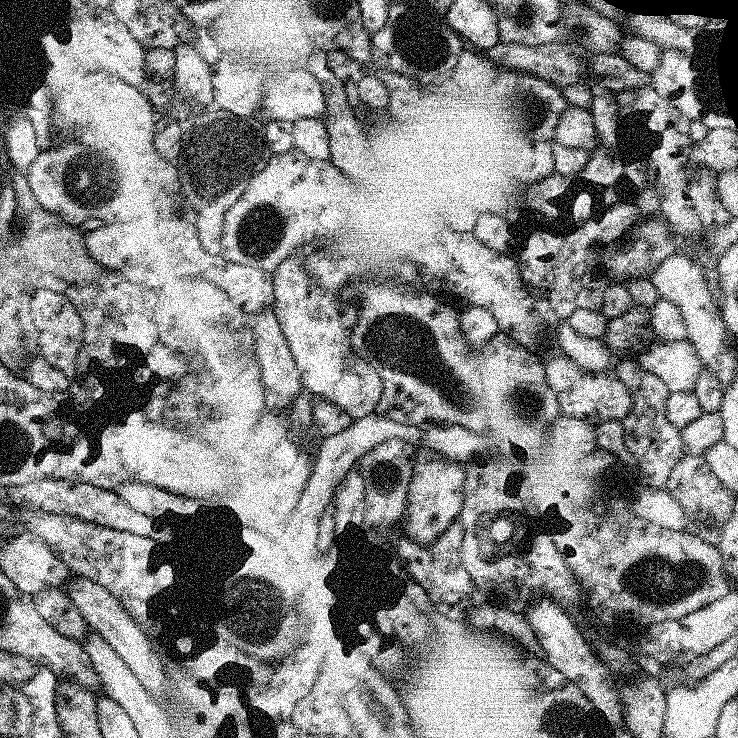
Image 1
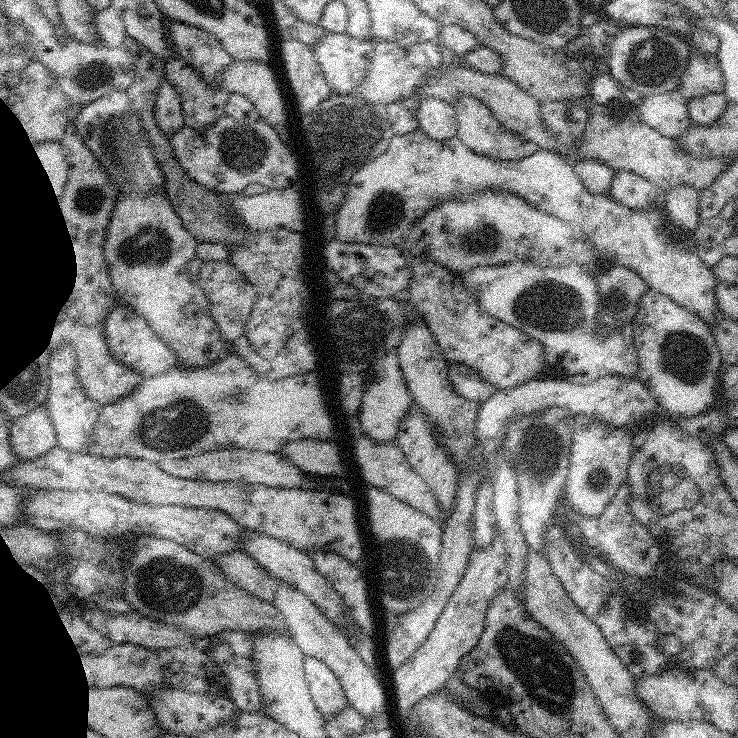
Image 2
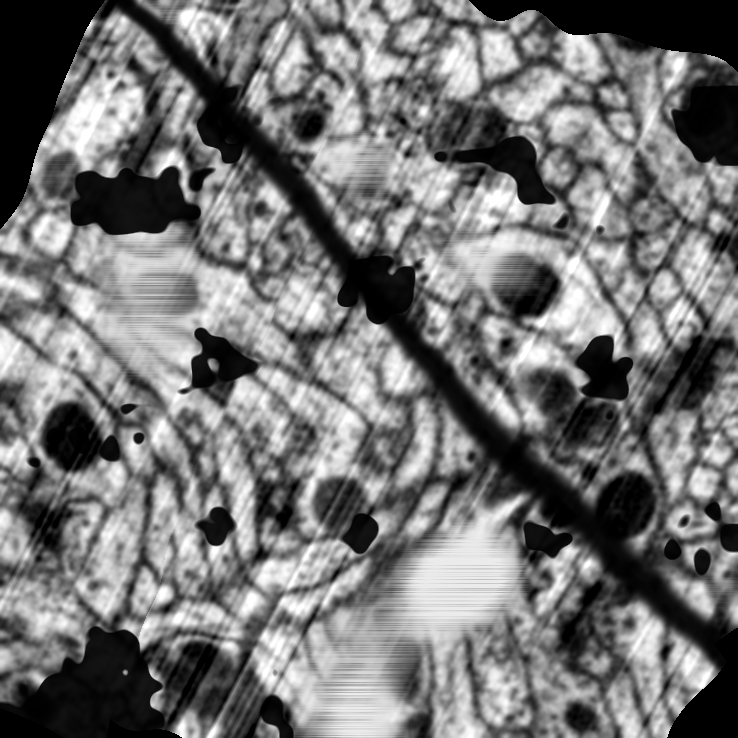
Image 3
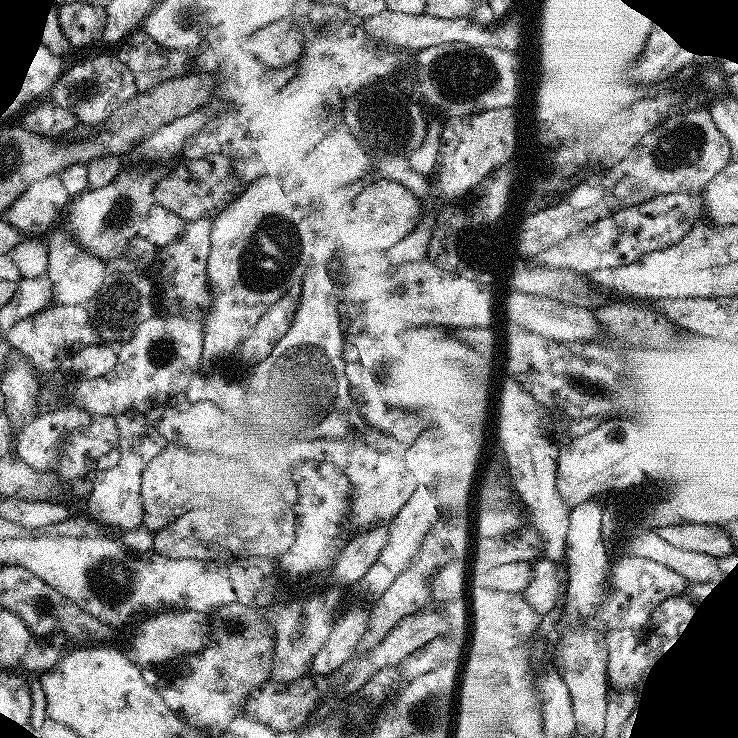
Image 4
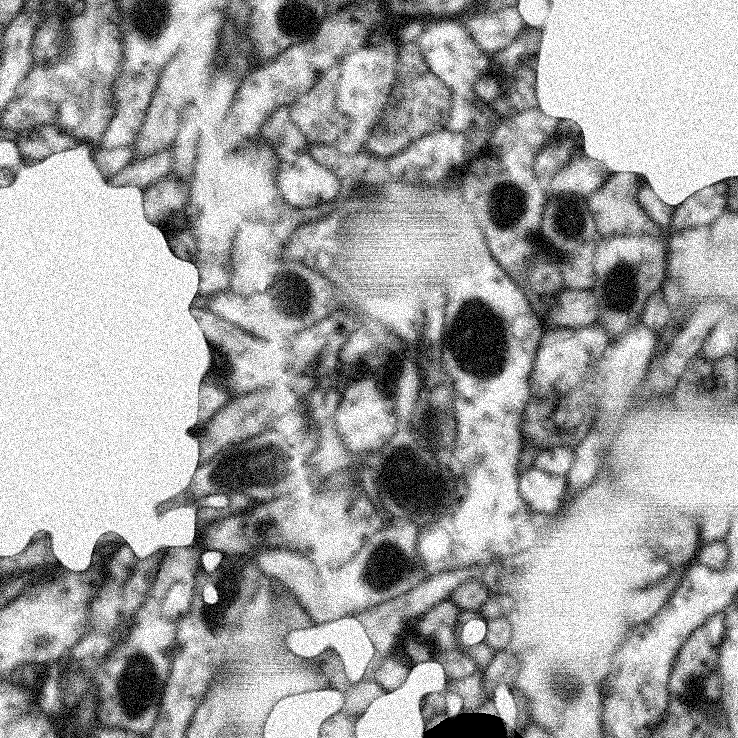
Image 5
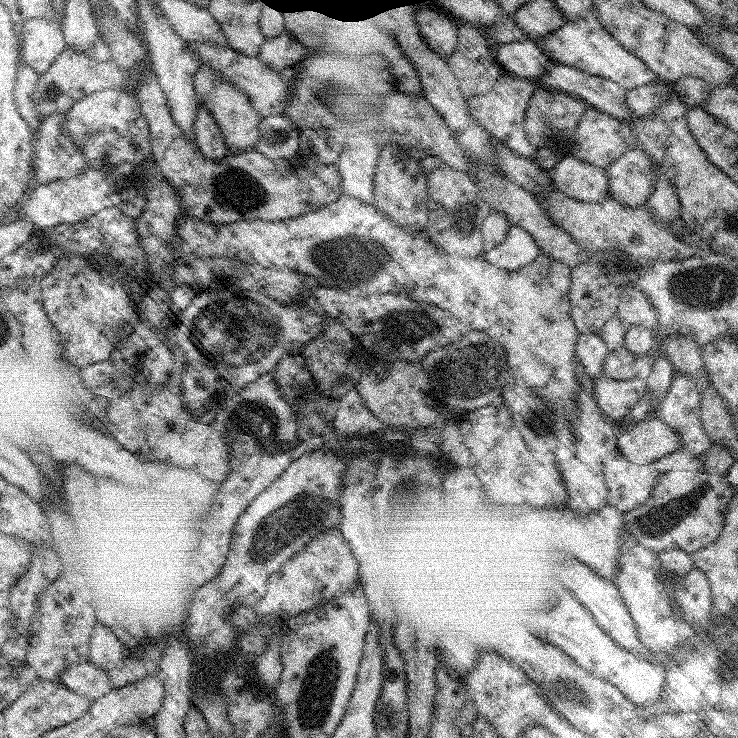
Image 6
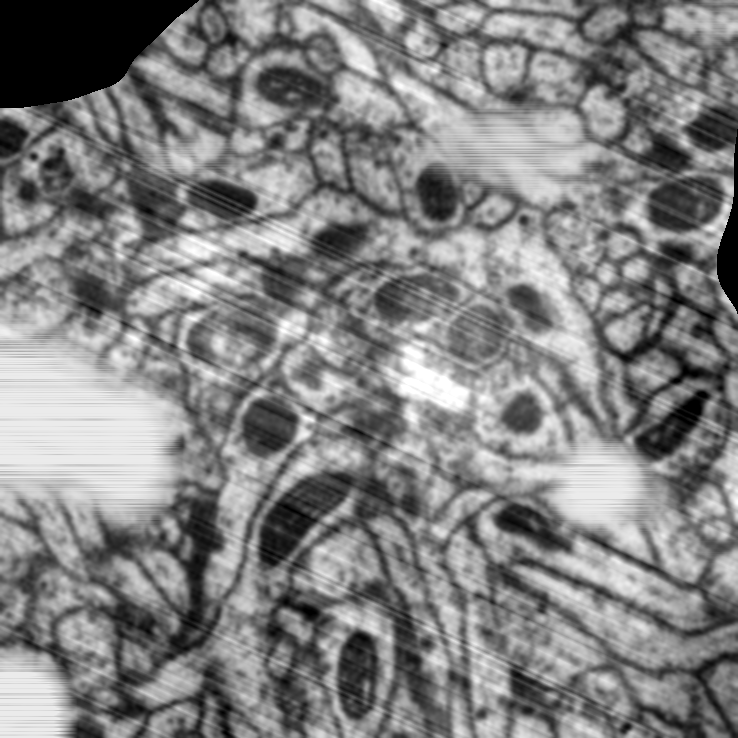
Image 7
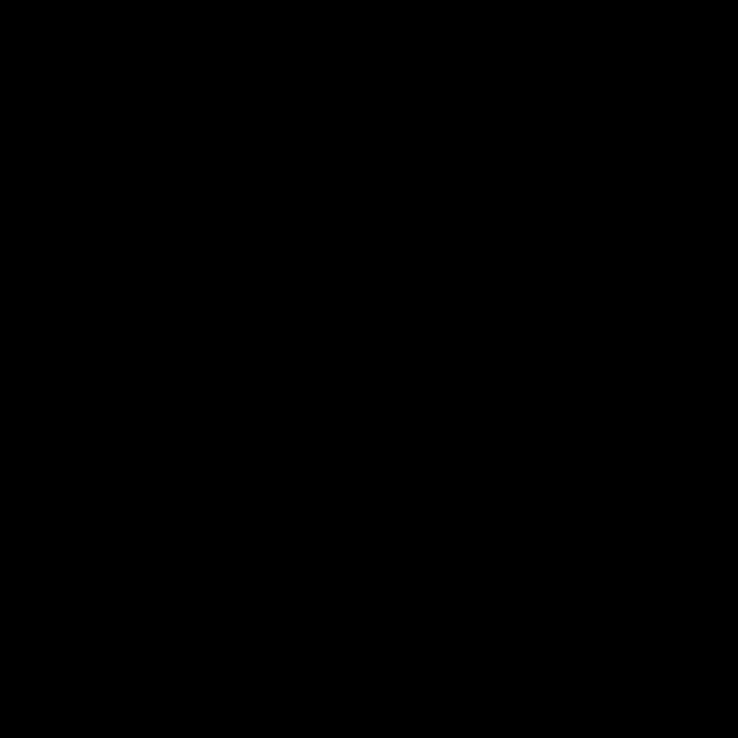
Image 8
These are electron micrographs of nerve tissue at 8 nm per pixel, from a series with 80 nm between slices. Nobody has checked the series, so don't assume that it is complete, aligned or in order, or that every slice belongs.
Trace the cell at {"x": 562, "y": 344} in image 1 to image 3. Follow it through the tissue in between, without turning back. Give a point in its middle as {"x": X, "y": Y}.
{"x": 705, "y": 488}

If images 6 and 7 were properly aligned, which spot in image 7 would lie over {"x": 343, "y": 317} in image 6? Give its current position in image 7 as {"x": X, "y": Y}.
{"x": 341, "y": 301}

